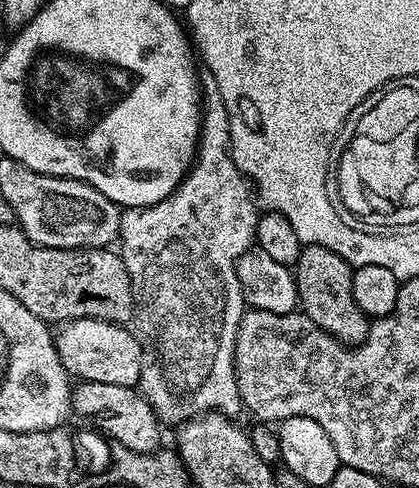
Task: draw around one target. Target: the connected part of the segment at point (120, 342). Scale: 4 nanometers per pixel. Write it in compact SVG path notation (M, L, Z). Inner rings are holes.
M71 319L56 332L55 342L57 353L74 380L124 387L140 384L141 346L128 326L98 319Z

